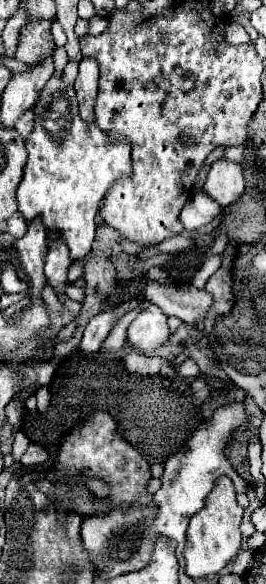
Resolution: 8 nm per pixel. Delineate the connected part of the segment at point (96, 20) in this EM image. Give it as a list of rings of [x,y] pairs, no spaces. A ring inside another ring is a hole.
[[[94,16],[89,20],[89,31],[88,35],[98,36],[102,34],[108,26],[108,21],[106,18],[99,16]]]

